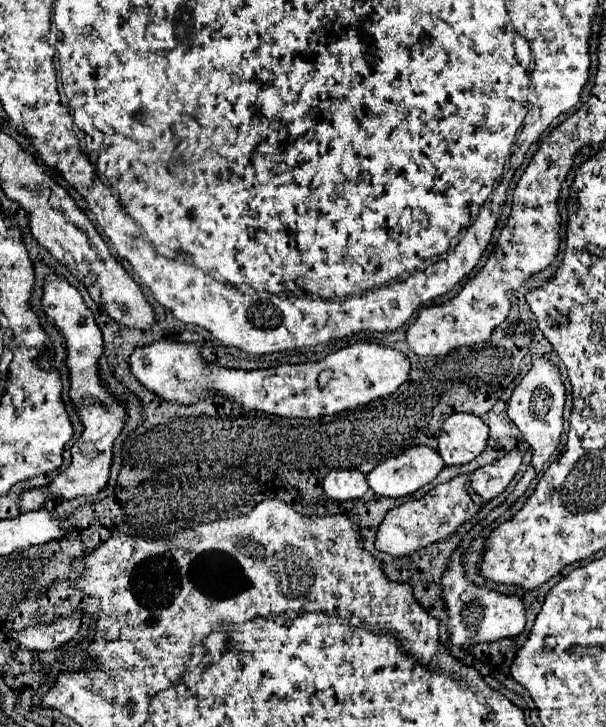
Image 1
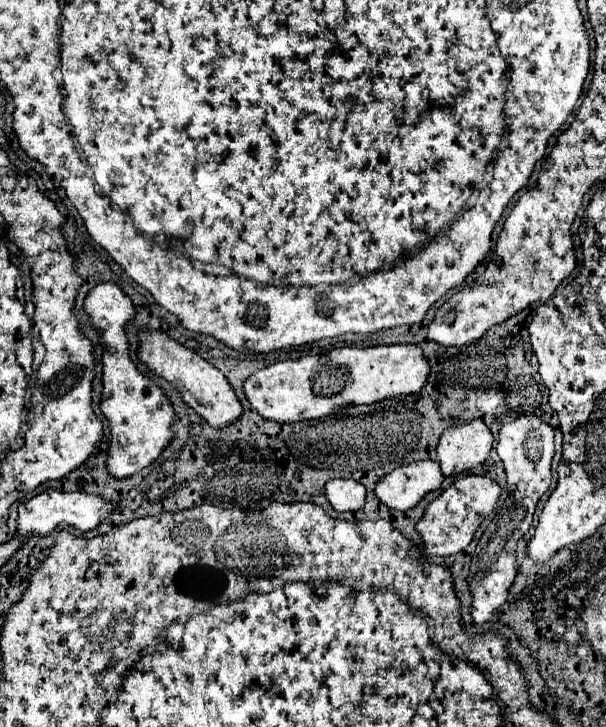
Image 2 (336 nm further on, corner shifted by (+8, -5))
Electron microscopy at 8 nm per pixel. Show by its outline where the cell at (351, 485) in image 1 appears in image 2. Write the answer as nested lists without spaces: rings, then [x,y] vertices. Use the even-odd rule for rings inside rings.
[[[332,479],[326,483],[326,497],[336,511],[356,513],[366,503],[366,487],[354,479]]]

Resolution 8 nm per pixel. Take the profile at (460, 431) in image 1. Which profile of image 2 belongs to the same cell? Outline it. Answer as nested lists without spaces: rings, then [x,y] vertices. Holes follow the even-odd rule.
[[[480,419],[446,429],[438,443],[438,463],[442,473],[446,477],[458,475],[484,463],[492,451],[492,443],[494,437]]]

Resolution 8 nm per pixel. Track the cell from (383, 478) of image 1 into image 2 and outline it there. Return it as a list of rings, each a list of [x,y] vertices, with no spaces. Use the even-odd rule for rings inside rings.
[[[416,461],[396,467],[392,473],[382,477],[376,485],[376,497],[392,509],[408,511],[424,495],[440,489],[442,481],[444,475],[436,461]]]

